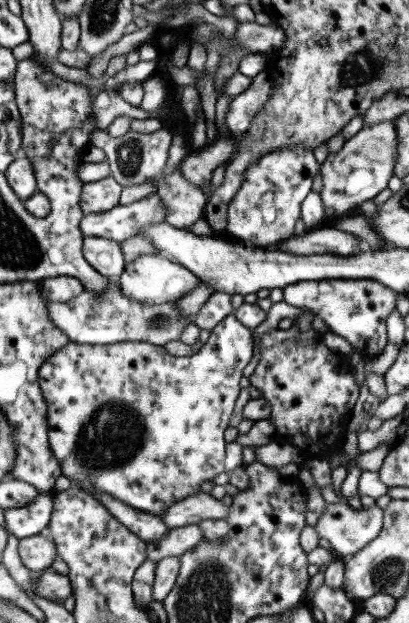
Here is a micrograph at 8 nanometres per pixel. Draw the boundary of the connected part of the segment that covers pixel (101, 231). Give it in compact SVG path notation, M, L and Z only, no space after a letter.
M151 193L139 201L115 205L106 212L82 214L79 231L83 237L104 237L122 242L131 235L137 235L145 226L163 222L165 217L161 199L157 193Z

